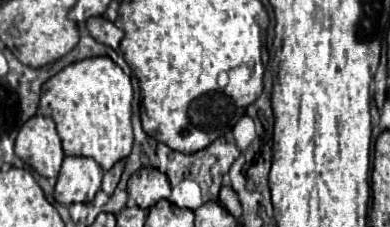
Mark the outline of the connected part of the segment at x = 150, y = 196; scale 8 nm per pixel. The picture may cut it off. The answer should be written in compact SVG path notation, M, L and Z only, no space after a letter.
M143 167L131 175L129 185L127 185L127 193L143 211L147 211L159 199L169 199L171 183L169 183L167 175L161 173L159 169Z

